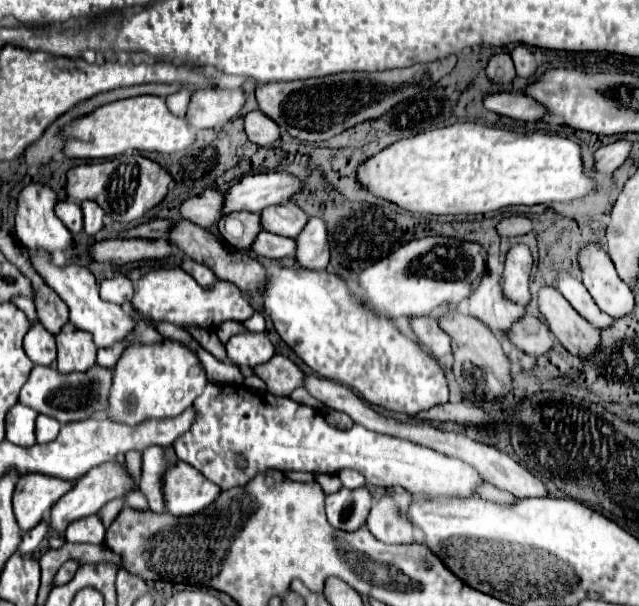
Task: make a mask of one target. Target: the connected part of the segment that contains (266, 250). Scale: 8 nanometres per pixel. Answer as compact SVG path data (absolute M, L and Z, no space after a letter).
M260 232L256 234L256 240L252 242L252 250L258 256L264 258L284 258L284 256L294 256L296 250L296 242L292 238L284 238L284 236L276 236L270 232Z

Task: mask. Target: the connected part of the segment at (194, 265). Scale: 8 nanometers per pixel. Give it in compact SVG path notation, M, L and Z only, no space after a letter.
M184 258L182 264L180 264L180 268L182 268L184 272L188 272L194 280L198 280L198 282L204 284L204 286L212 286L212 284L216 282L214 272L212 272L208 266L204 266L204 264L200 264L200 262L194 262L192 258Z

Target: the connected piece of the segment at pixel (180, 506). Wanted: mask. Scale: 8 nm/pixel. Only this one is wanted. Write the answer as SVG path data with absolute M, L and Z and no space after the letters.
M178 462L176 468L164 476L164 506L174 516L198 514L212 504L218 494L220 488L186 462Z

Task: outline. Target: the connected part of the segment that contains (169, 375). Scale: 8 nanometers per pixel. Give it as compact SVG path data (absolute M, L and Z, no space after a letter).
M164 338L158 344L128 346L114 366L110 392L110 418L124 424L138 424L146 418L172 418L184 412L208 384L206 370L196 352L182 342Z

